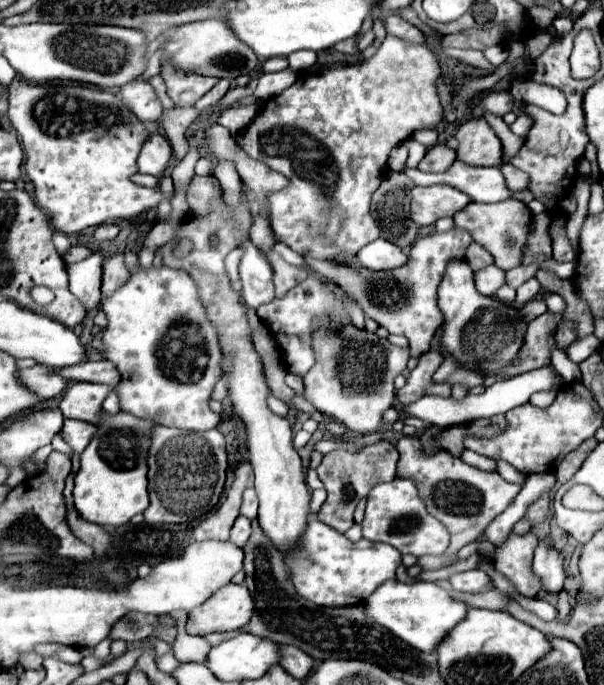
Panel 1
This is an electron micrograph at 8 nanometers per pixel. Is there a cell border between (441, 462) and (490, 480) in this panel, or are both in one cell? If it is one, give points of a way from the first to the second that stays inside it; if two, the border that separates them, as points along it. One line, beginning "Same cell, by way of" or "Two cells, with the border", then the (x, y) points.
Same cell, by way of (447, 468)

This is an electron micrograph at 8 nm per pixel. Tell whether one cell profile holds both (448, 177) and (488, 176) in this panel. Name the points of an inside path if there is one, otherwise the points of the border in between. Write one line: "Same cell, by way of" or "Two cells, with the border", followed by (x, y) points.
Same cell, by way of (484, 173)

